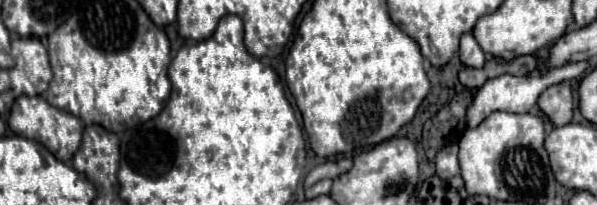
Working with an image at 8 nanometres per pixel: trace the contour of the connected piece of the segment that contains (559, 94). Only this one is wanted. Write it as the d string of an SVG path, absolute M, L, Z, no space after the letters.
M567 83L551 85L545 89L537 101L539 109L549 117L555 127L563 127L573 117L573 95Z

